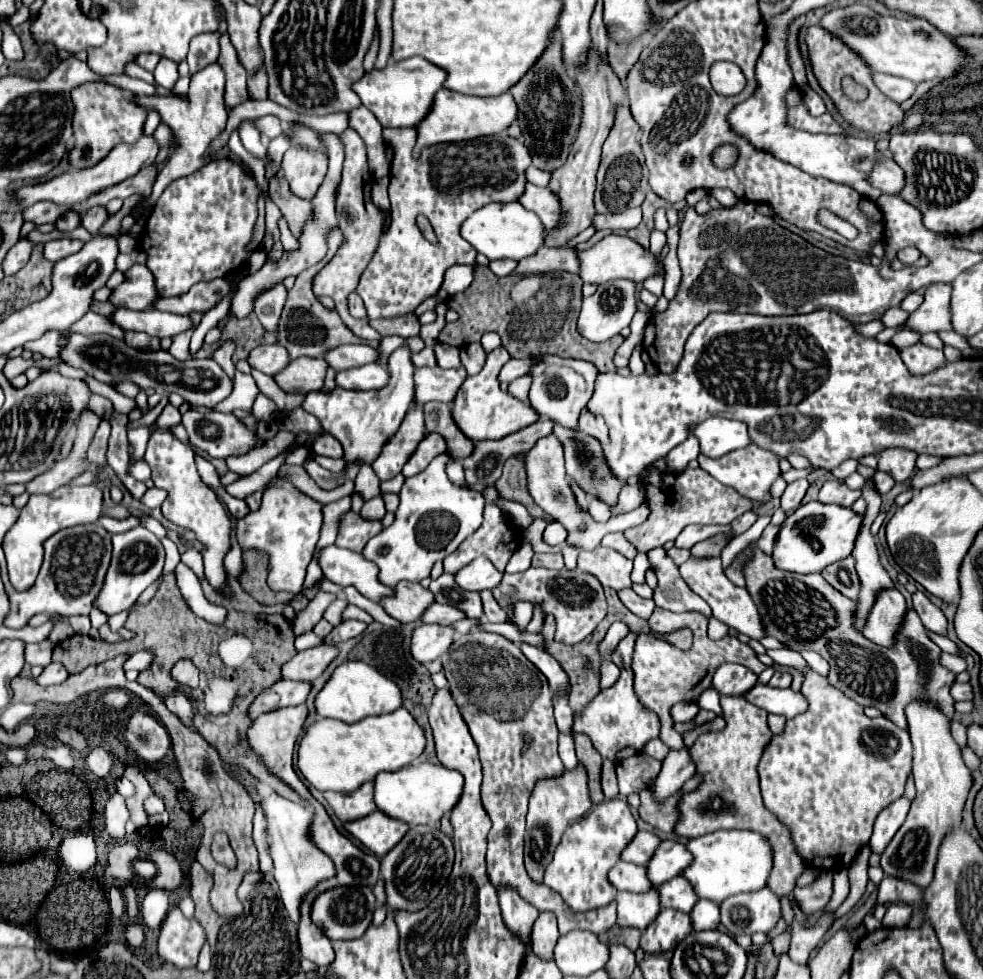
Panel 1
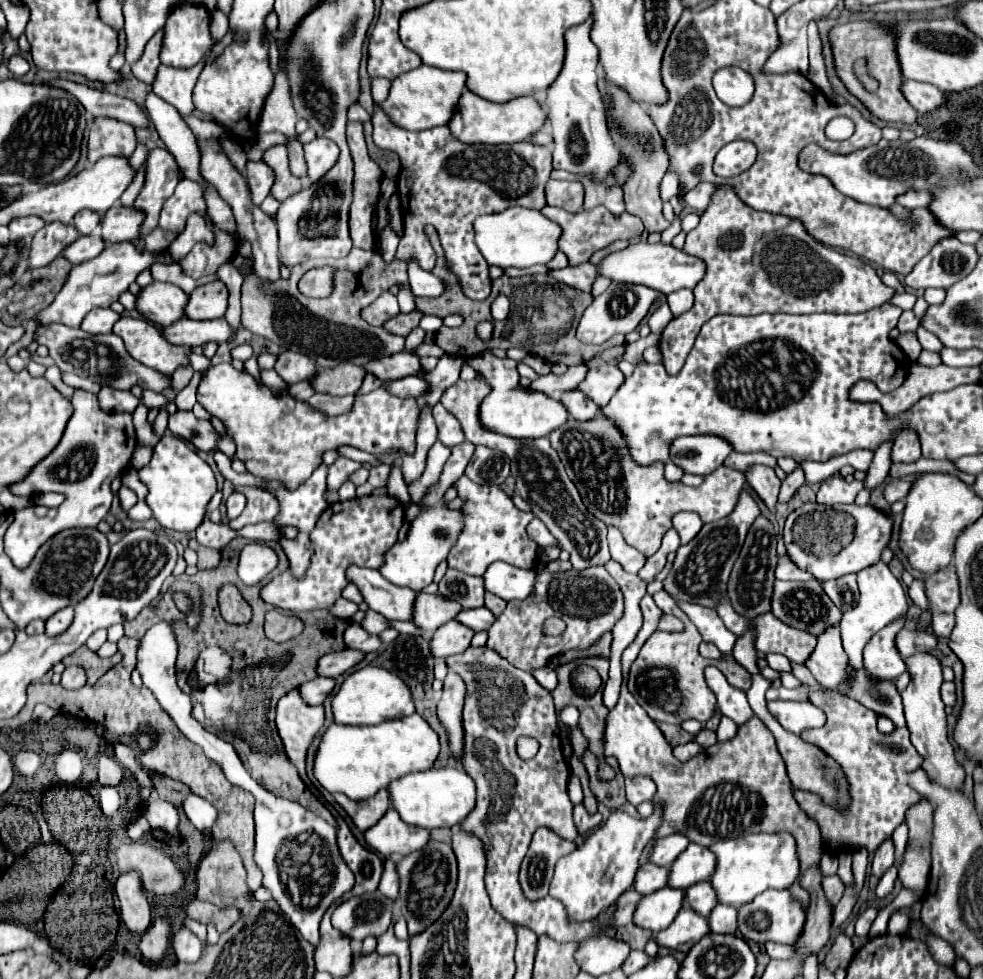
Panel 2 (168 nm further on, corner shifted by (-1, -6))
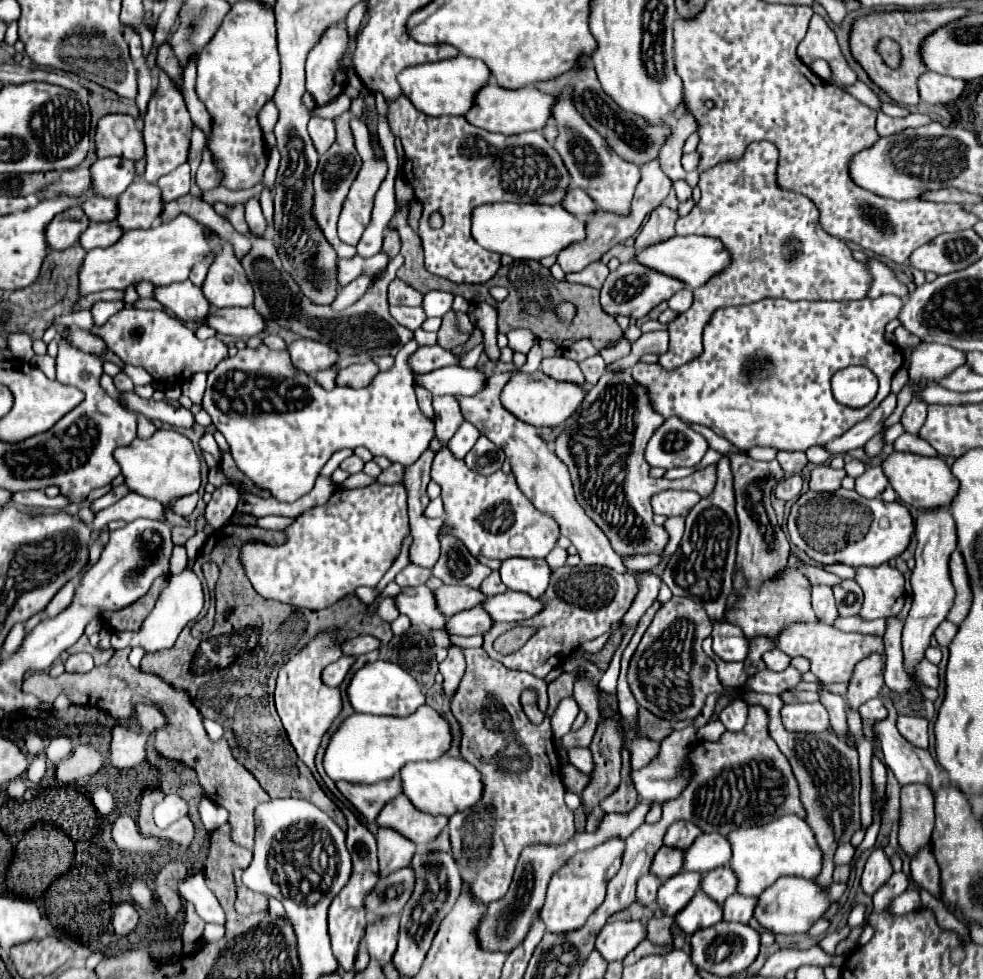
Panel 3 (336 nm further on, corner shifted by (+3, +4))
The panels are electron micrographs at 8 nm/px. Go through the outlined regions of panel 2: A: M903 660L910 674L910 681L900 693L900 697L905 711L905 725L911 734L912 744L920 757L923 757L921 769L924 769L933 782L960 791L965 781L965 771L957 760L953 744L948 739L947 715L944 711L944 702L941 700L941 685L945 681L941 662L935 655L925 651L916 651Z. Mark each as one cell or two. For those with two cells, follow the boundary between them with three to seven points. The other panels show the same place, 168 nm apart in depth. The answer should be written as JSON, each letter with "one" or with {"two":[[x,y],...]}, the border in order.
{"A":"one"}

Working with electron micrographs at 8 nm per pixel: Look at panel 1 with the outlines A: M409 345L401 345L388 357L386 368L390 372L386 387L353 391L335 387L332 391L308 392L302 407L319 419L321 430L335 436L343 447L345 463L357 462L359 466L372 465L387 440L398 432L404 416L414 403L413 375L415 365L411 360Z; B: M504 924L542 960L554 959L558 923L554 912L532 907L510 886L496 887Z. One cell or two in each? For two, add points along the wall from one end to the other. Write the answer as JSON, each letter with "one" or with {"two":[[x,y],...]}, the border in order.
{"A":"one","B":{"two":[[540,911],[529,933],[530,945]]}}

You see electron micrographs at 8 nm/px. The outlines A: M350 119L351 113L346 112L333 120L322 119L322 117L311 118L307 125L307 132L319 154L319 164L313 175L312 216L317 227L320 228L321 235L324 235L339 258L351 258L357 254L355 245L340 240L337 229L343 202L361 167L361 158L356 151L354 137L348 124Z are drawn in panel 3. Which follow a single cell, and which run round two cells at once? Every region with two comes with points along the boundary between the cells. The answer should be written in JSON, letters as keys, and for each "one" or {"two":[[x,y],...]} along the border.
{"A":{"two":[[333,120],[334,140],[330,147],[319,155]]}}

